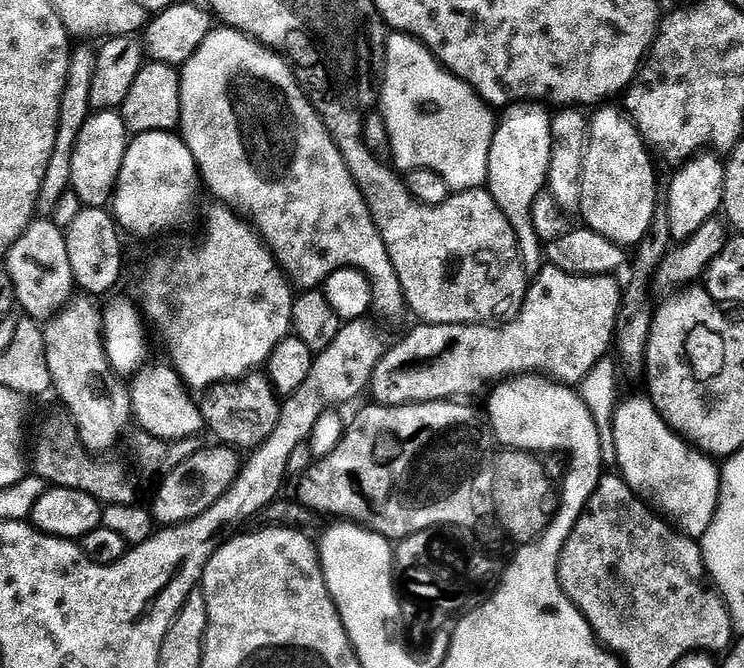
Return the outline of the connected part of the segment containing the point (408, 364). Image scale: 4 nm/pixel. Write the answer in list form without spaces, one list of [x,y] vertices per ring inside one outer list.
[[[544,266],[536,278],[531,281],[530,291],[524,304],[520,308],[520,313],[513,316],[511,320],[501,323],[499,326],[491,324],[426,324],[421,323],[420,328],[416,328],[405,340],[400,340],[392,349],[385,351],[376,368],[372,371],[370,381],[370,393],[372,400],[377,404],[385,406],[390,404],[429,404],[431,400],[451,401],[453,398],[464,398],[467,392],[476,392],[483,384],[491,385],[499,378],[510,378],[515,374],[543,374],[559,383],[569,386],[579,385],[581,380],[590,374],[590,370],[598,361],[605,359],[609,355],[614,344],[616,335],[616,319],[620,313],[620,302],[622,299],[622,284],[616,281],[617,277],[612,274],[593,274],[590,276],[575,276],[569,272],[563,272],[560,268]]]

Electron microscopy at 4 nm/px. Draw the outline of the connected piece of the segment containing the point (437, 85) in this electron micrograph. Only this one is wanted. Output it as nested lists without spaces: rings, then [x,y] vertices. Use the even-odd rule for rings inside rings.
[[[392,34],[387,37],[378,104],[384,114],[386,130],[390,134],[392,160],[397,169],[434,170],[442,174],[442,178],[446,178],[449,189],[457,192],[487,185],[488,159],[498,123],[497,117],[492,117],[493,109],[480,99],[480,95],[470,85],[453,76],[415,36]]]

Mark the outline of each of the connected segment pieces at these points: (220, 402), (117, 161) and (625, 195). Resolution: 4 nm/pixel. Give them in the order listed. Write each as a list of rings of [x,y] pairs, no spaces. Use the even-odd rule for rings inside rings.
[[[245,374],[232,380],[222,380],[207,389],[203,393],[203,396],[204,400],[201,399],[199,401],[199,407],[201,414],[204,416],[204,423],[207,431],[209,433],[212,431],[220,439],[217,441],[221,445],[233,446],[238,450],[245,450],[244,448],[248,448],[247,450],[255,450],[266,442],[266,438],[270,438],[274,426],[278,426],[282,400],[276,389],[272,387],[272,382],[268,379],[267,375]]]
[[[109,110],[89,115],[88,121],[82,126],[82,134],[78,134],[78,142],[74,146],[74,162],[70,166],[71,191],[74,196],[76,192],[83,207],[108,208],[113,203],[116,183],[129,143],[130,133],[119,111]]]
[[[619,107],[603,108],[590,120],[578,212],[584,215],[583,223],[593,232],[602,234],[615,244],[635,246],[640,243],[646,230],[650,230],[650,222],[658,207],[653,157],[641,139],[640,132]]]

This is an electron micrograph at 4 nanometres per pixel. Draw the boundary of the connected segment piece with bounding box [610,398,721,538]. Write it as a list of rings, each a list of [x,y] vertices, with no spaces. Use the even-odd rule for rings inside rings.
[[[643,399],[621,403],[610,420],[616,460],[620,463],[619,475],[669,524],[686,536],[703,537],[720,499],[721,469],[713,457],[705,456],[687,440],[677,436],[656,413],[651,399]]]

